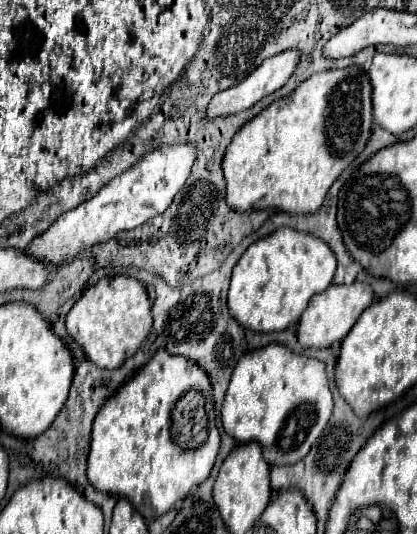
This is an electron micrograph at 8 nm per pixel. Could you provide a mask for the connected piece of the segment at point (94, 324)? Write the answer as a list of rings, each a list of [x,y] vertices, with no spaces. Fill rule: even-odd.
[[[107,276],[89,286],[67,314],[67,332],[99,368],[119,368],[151,332],[151,300],[143,282],[131,276]]]

